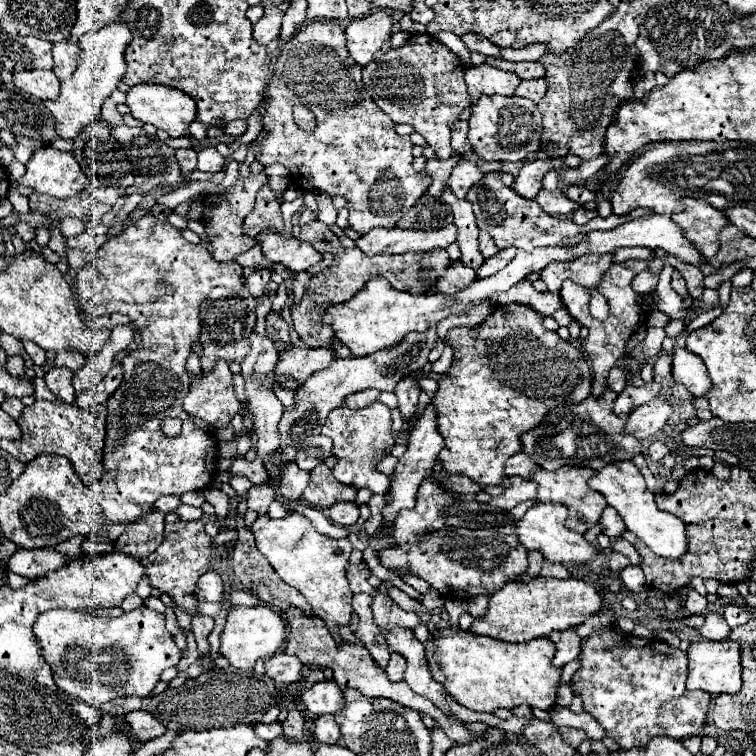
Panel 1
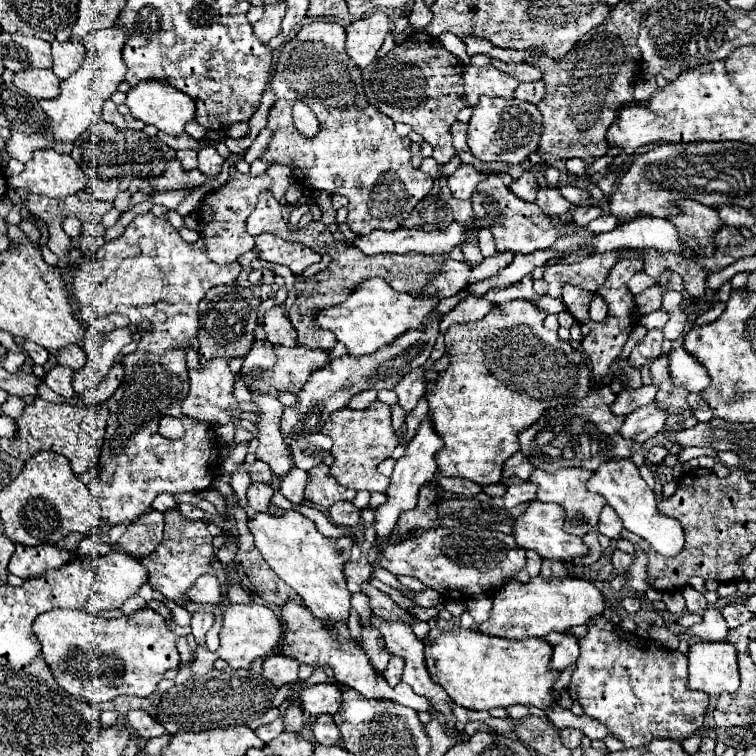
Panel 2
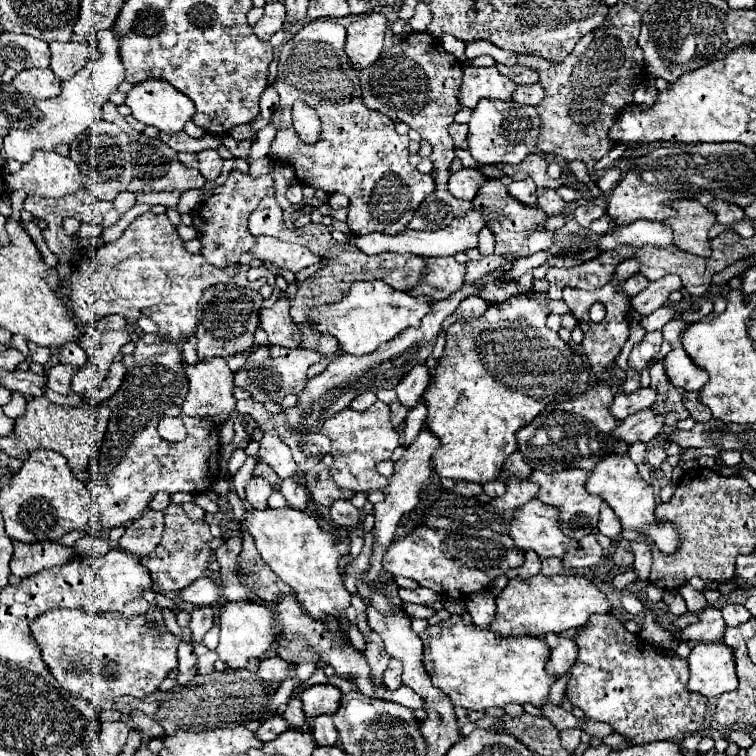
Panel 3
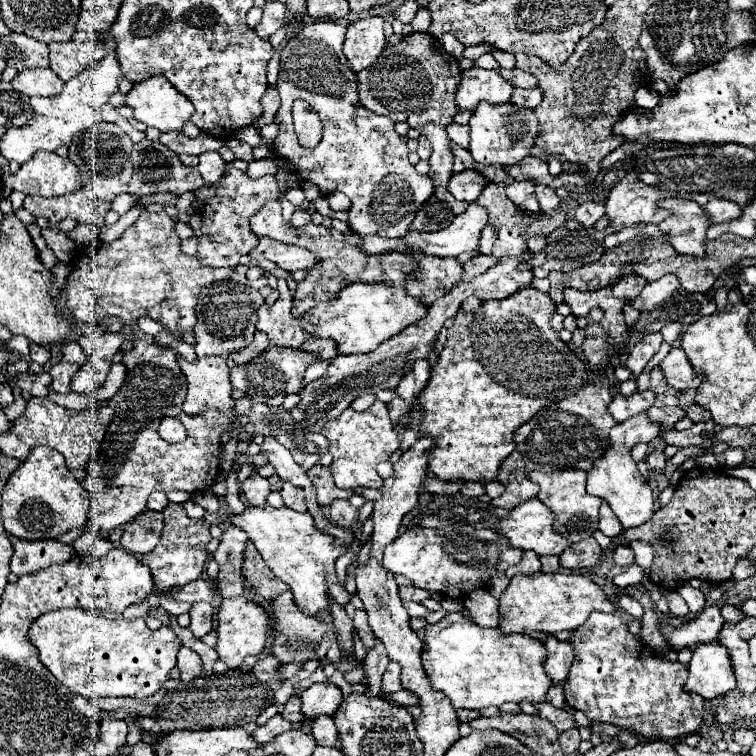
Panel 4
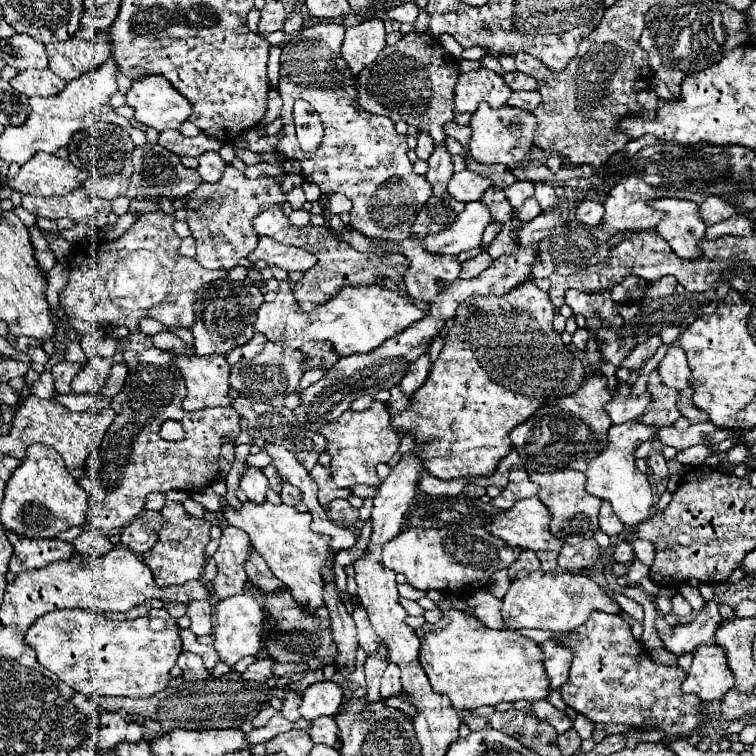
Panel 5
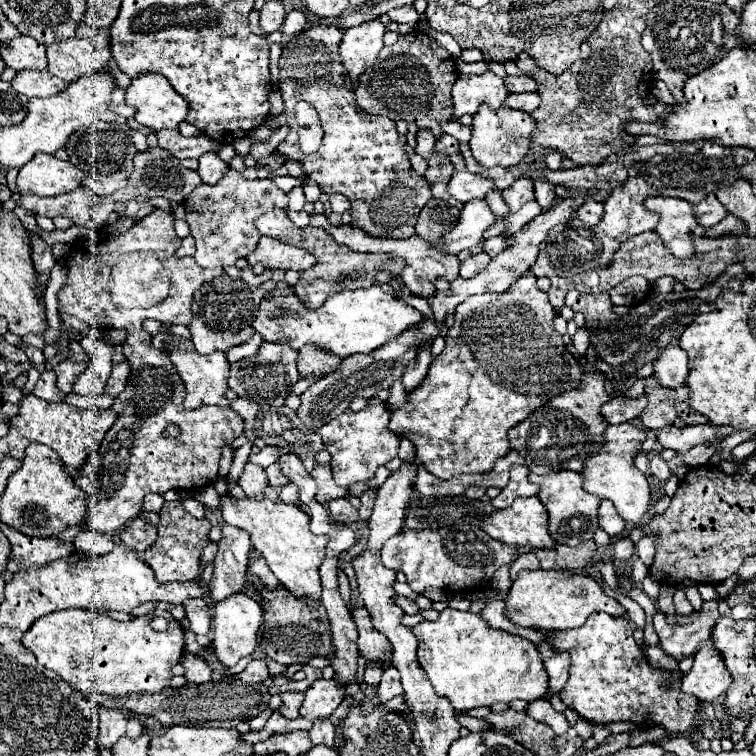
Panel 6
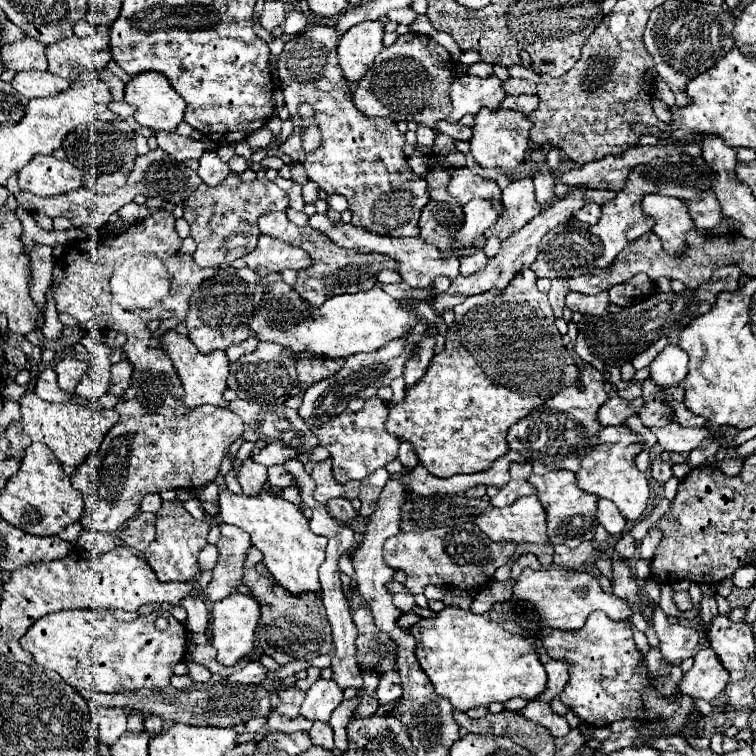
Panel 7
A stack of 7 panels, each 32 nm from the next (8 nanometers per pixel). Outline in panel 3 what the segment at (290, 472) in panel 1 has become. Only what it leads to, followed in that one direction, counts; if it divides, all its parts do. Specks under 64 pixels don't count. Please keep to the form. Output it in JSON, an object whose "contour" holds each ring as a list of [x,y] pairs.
{"contour":[[[284,480],[280,486],[280,494],[286,498],[290,508],[306,510],[306,488],[302,484],[296,484],[294,480]]]}

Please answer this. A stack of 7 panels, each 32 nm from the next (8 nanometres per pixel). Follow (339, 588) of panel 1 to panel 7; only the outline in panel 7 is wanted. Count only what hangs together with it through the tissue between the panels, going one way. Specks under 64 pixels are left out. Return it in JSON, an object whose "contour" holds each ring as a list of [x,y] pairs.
{"contour":[[[222,490],[218,496],[218,504],[220,520],[224,520],[224,524],[234,524],[250,534],[252,544],[264,554],[264,566],[274,576],[276,584],[286,588],[290,594],[320,592],[318,568],[324,560],[324,548],[328,540],[310,532],[308,520],[298,506],[268,490],[262,490],[256,496],[232,494],[230,490]]]}

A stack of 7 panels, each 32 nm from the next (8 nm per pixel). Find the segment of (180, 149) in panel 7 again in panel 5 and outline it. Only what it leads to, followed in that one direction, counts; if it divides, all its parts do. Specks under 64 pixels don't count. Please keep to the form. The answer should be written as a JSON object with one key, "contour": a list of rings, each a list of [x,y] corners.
{"contour":[[[162,130],[158,144],[176,156],[194,156],[194,158],[198,158],[200,154],[204,154],[208,150],[218,152],[222,148],[220,140],[212,140],[206,134],[198,134],[196,138],[186,138],[178,130]]]}

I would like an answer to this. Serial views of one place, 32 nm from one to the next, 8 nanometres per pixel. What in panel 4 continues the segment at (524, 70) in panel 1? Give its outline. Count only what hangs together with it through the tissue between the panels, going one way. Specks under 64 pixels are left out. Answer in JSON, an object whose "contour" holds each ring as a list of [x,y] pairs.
{"contour":[[[512,68],[510,76],[504,76],[504,78],[510,80],[514,88],[536,88],[536,78],[532,74],[522,72],[520,68]]]}

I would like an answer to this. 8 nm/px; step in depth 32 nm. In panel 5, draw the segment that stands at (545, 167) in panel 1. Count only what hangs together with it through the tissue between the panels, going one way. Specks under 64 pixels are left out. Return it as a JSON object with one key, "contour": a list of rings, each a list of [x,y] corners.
{"contour":[[[516,180],[512,186],[504,188],[504,192],[506,192],[506,200],[510,202],[510,206],[514,210],[512,220],[514,220],[516,230],[520,228],[520,224],[530,222],[532,218],[536,218],[542,212],[542,208],[538,206],[538,202],[534,198],[534,184],[532,182]]]}

